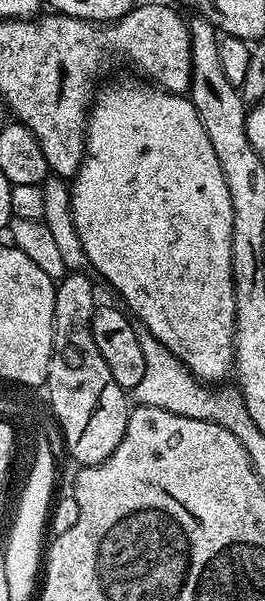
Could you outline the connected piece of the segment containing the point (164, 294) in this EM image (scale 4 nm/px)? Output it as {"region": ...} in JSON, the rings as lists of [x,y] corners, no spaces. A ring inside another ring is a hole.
{"region":[[[144,80],[135,81],[116,82],[113,86],[106,87],[101,94],[99,91],[95,95],[94,105],[88,110],[86,153],[76,177],[70,182],[74,228],[82,240],[82,248],[88,257],[89,267],[93,271],[96,269],[100,273],[99,277],[119,292],[120,301],[130,311],[132,318],[142,320],[142,324],[146,324],[146,328],[155,338],[197,378],[212,380],[208,378],[224,378],[227,374],[229,377],[234,370],[232,337],[236,331],[234,280],[232,279],[234,208],[230,188],[226,188],[222,164],[218,164],[218,156],[214,156],[210,136],[206,136],[206,128],[202,128],[202,120],[198,120],[198,112],[194,108],[191,97],[171,94],[169,90],[161,90]]]}

